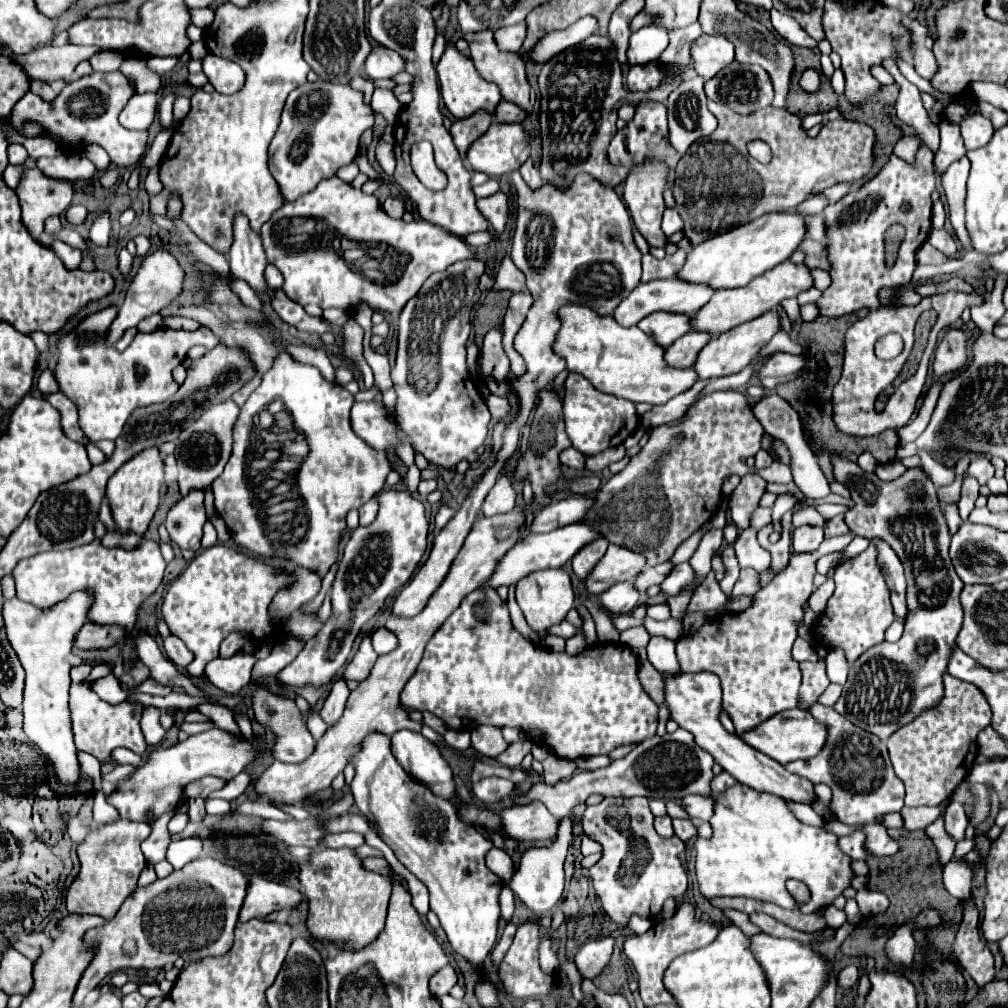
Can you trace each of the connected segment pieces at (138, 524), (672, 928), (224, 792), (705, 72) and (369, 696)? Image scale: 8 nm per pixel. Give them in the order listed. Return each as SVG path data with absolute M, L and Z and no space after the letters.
M148 448L136 454L132 460L128 460L128 464L122 464L112 474L106 486L106 498L108 498L116 528L124 534L128 532L134 532L138 536L144 534L160 504L160 488L164 484L166 480L164 480L164 468L162 468L162 458L160 458L158 448Z
M684 902L678 908L678 912L676 912L674 918L670 918L666 922L656 922L648 932L644 932L640 936L626 938L626 942L624 942L624 954L632 960L636 972L640 976L640 996L642 996L642 1002L646 1006L652 1006L652 1004L672 1004L674 998L668 994L668 990L662 984L664 970L680 954L686 954L686 952L692 952L696 948L708 946L718 936L718 932L720 930L714 924L696 920L692 904Z
M240 772L240 774L238 774L238 776L234 776L230 782L226 782L226 786L224 786L222 790L212 792L212 794L210 794L210 798L224 798L224 800L232 802L232 800L236 800L240 794L244 794L244 792L246 792L248 784L250 784L248 774Z
M700 36L690 46L690 62L702 78L716 76L734 58L734 46L724 36Z
M518 504L508 514L496 514L492 518L476 520L476 524L472 526L472 532L468 534L456 560L452 562L452 568L444 578L444 584L440 584L440 588L432 594L432 600L428 600L428 604L424 606L424 612L412 616L412 620L404 620L404 616L396 616L392 613L388 616L385 627L396 634L398 648L380 656L370 676L364 682L360 682L356 690L350 692L344 708L344 716L334 726L328 726L324 736L316 740L316 748L312 756L304 760L304 764L274 762L252 782L252 790L256 792L258 798L272 804L298 804L304 798L310 798L330 786L330 782L344 770L348 758L358 750L360 740L368 732L378 730L392 736L402 728L416 730L416 722L410 720L410 712L404 710L400 704L400 692L404 690L406 680L412 676L418 662L422 660L424 646L430 640L432 632L436 632L436 628L444 624L444 620L460 606L464 596L468 596L488 580L488 576L496 568L496 562L518 540L518 528L524 522L526 522L526 504Z

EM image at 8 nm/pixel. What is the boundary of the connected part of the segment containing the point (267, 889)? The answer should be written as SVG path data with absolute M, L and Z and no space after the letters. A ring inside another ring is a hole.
M248 876L248 896L240 908L240 922L252 918L264 918L280 908L294 908L302 900L296 888L264 880L260 876Z

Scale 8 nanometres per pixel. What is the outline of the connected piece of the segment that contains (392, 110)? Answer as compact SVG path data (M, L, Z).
M374 90L374 96L372 96L372 110L380 116L386 118L388 124L394 124L398 112L400 112L400 102L394 98L392 92L386 92L386 90Z

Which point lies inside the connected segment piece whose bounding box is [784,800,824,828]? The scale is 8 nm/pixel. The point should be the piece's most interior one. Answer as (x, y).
(803, 812)

